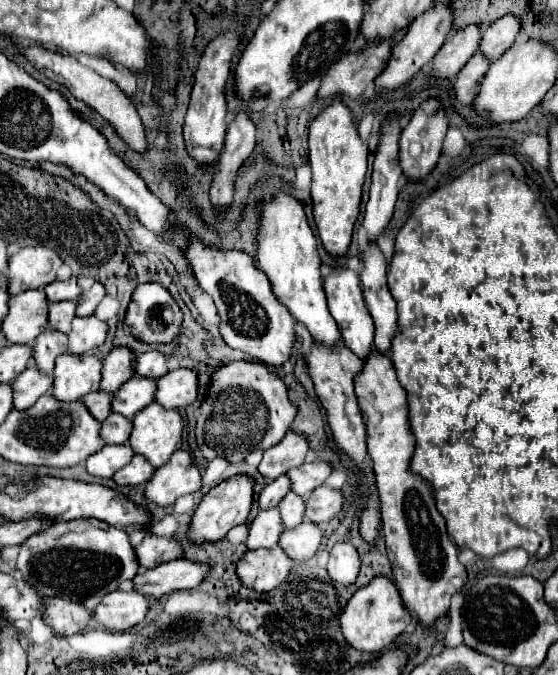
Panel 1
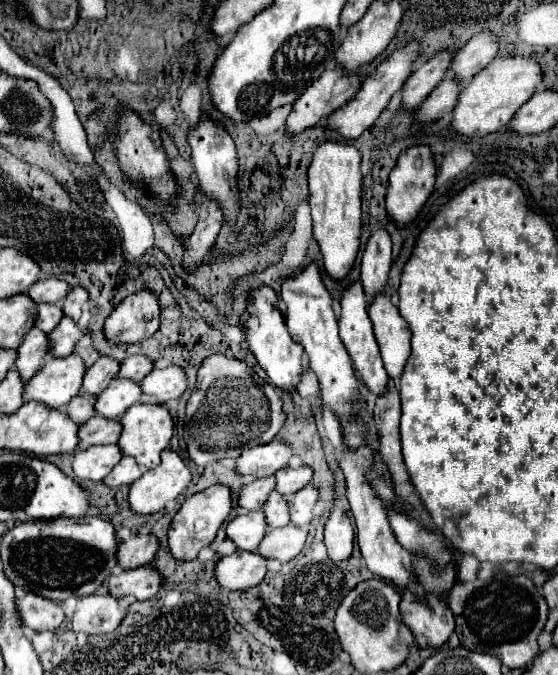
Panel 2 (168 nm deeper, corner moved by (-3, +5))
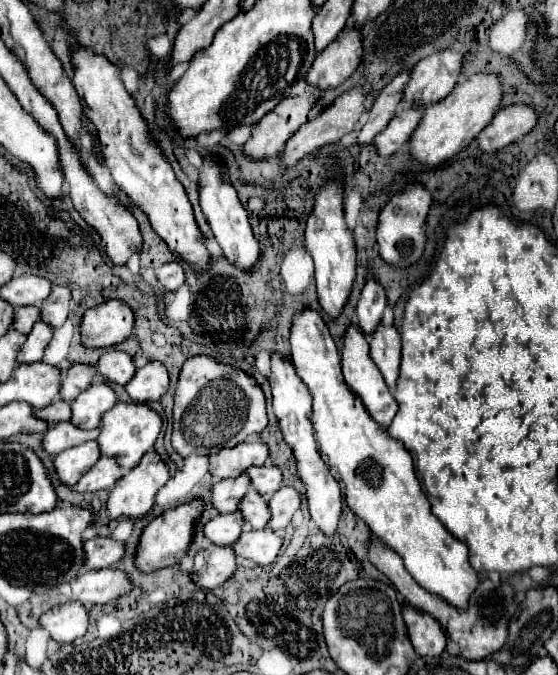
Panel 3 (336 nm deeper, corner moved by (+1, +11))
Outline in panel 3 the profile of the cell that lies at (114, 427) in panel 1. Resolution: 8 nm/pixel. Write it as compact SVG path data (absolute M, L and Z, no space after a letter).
M70 421L66 423L56 423L56 425L50 425L46 435L44 435L44 449L50 453L50 455L58 455L60 451L66 451L70 447L76 447L76 445L82 445L90 439L96 439L100 433L100 429L80 429L76 425L72 425Z

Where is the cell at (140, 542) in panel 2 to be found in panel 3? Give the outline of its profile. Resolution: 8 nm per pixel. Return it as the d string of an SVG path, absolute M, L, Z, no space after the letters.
M94 537L94 539L88 539L88 541L84 541L84 549L86 549L86 567L88 569L112 567L126 553L124 543L116 541L112 537Z

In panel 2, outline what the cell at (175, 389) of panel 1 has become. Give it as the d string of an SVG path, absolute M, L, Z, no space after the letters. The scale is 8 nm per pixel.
M170 365L164 369L154 369L140 383L142 393L156 397L158 403L166 403L170 399L180 399L182 393L186 391L186 385L188 385L186 375L176 365Z

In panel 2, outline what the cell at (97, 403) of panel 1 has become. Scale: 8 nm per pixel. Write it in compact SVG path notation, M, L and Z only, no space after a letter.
M76 395L76 399L72 399L66 405L68 417L74 423L86 423L90 417L94 417L94 411L92 411L92 401L94 399L96 397L92 397L92 395Z

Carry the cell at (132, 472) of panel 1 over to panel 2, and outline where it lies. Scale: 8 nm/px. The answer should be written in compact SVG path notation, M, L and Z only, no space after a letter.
M122 457L120 463L102 481L110 487L120 487L120 485L132 485L140 475L142 471L140 467L136 467L136 461L132 457Z

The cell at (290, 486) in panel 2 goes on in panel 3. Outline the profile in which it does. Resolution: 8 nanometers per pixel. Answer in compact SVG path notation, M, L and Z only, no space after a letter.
M266 463L262 467L252 467L252 469L248 469L248 475L250 475L252 487L258 493L264 493L266 497L276 493L282 485L282 471L276 469L276 465L272 465L272 463Z

